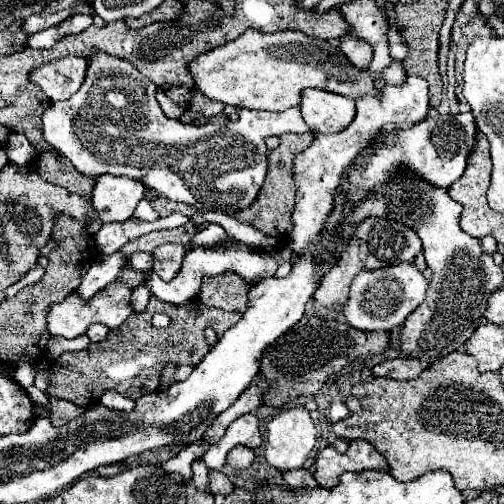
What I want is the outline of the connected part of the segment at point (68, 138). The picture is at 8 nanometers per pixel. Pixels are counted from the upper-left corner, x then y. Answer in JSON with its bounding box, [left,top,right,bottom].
[42,50,312,254]

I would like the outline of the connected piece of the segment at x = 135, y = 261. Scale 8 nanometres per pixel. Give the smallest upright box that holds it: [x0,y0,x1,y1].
[130,252,154,272]

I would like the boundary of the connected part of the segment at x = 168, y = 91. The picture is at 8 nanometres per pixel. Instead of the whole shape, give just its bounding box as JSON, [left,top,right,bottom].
[160,84,192,108]

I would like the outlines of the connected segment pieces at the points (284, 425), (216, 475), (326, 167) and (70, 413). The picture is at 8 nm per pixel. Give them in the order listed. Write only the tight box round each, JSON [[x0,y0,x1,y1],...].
[[264,406,316,470],[210,470,234,496],[292,76,429,232],[48,396,84,426]]

